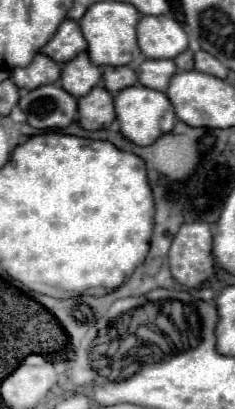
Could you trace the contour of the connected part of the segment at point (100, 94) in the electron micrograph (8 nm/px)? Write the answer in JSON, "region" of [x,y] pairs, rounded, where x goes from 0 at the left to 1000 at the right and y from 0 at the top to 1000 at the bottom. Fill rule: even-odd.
{"region":[[[404,210],[379,230],[336,240],[336,303],[362,318],[455,313],[481,293],[481,235],[438,210]]]}

